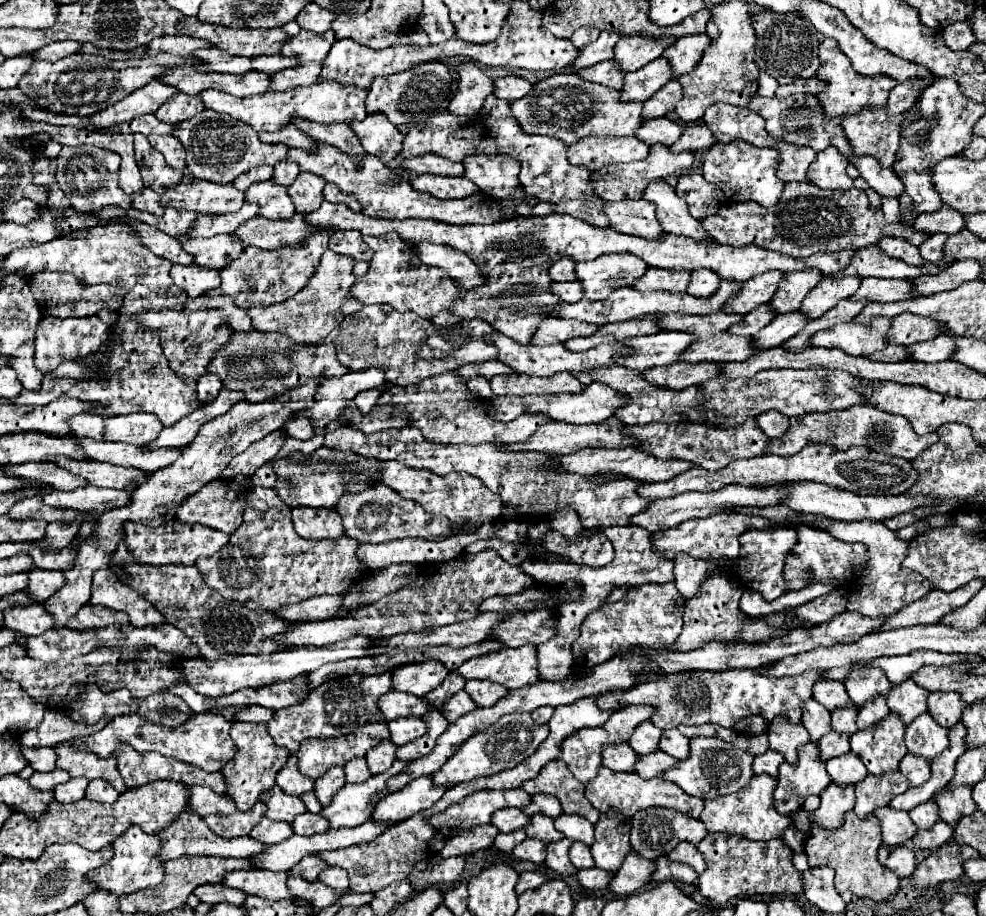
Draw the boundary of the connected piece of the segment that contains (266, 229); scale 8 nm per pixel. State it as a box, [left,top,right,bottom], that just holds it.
[233,214,319,250]

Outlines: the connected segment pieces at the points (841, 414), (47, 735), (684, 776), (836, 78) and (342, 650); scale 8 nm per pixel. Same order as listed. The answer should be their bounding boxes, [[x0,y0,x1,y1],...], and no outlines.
[[767,404,939,460],[19,710,109,746],[661,738,753,798],[815,38,897,118],[181,636,375,700]]

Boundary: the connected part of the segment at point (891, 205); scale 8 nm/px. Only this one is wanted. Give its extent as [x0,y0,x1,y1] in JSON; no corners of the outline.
[881,198,899,222]

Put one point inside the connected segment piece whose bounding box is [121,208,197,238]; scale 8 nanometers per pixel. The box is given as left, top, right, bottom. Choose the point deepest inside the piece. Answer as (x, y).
(175, 223)

